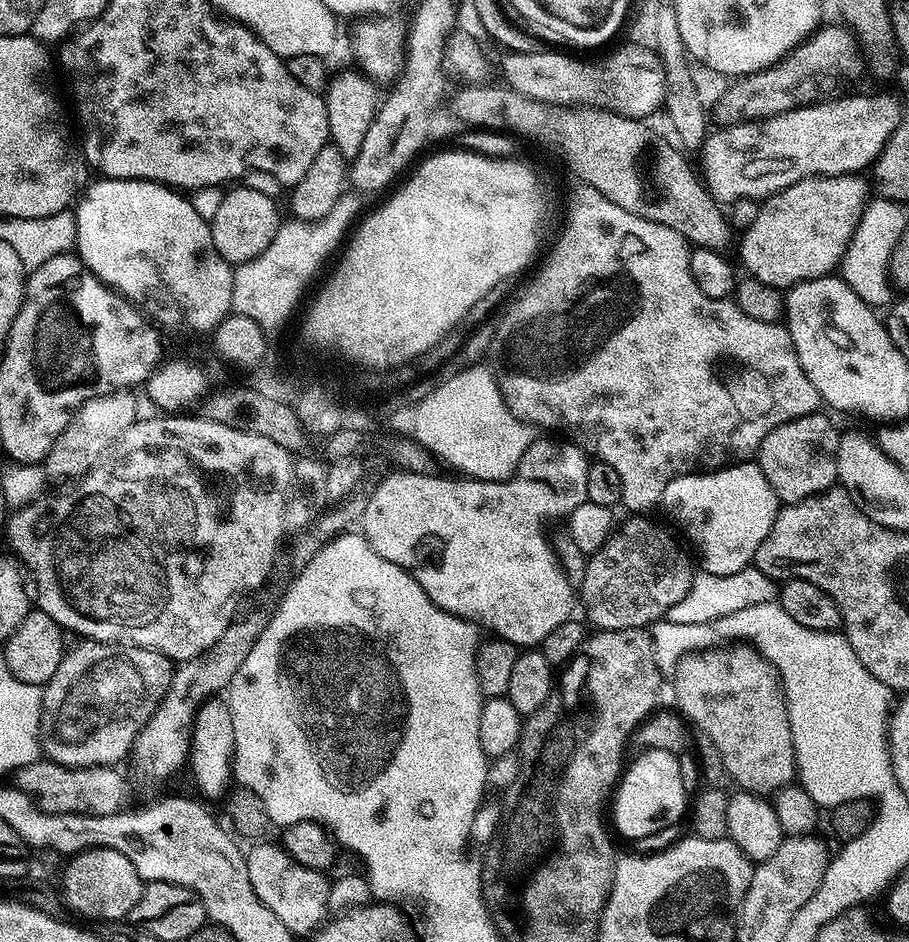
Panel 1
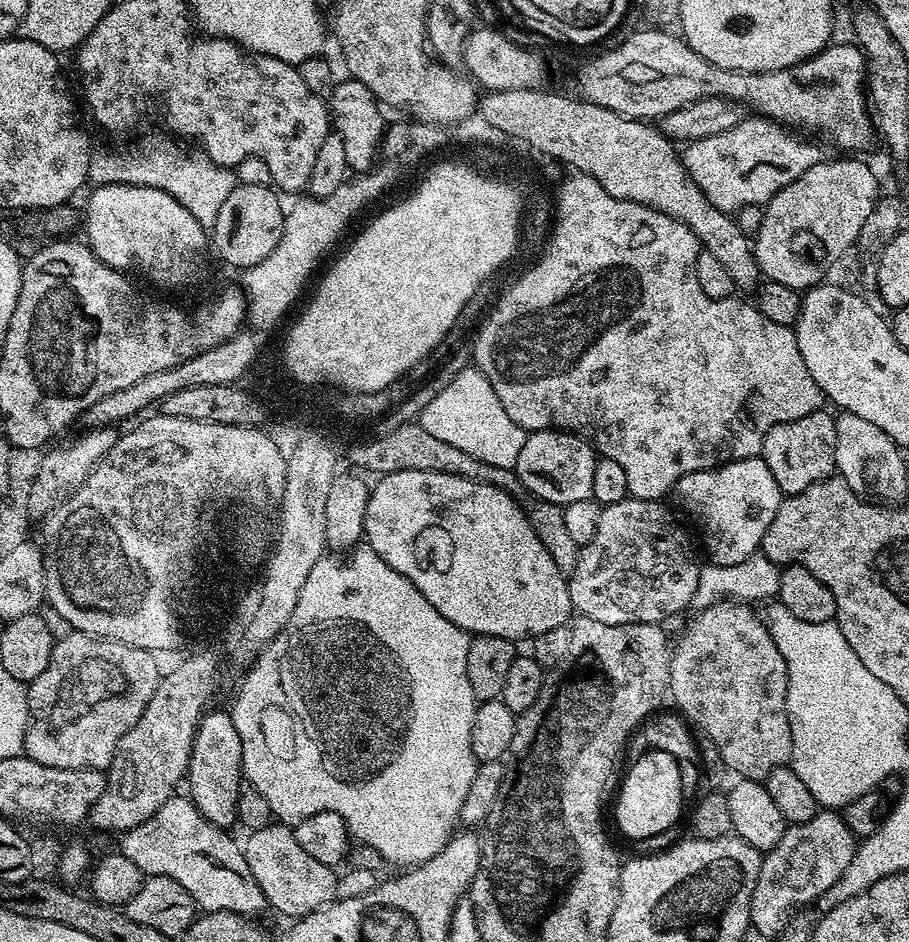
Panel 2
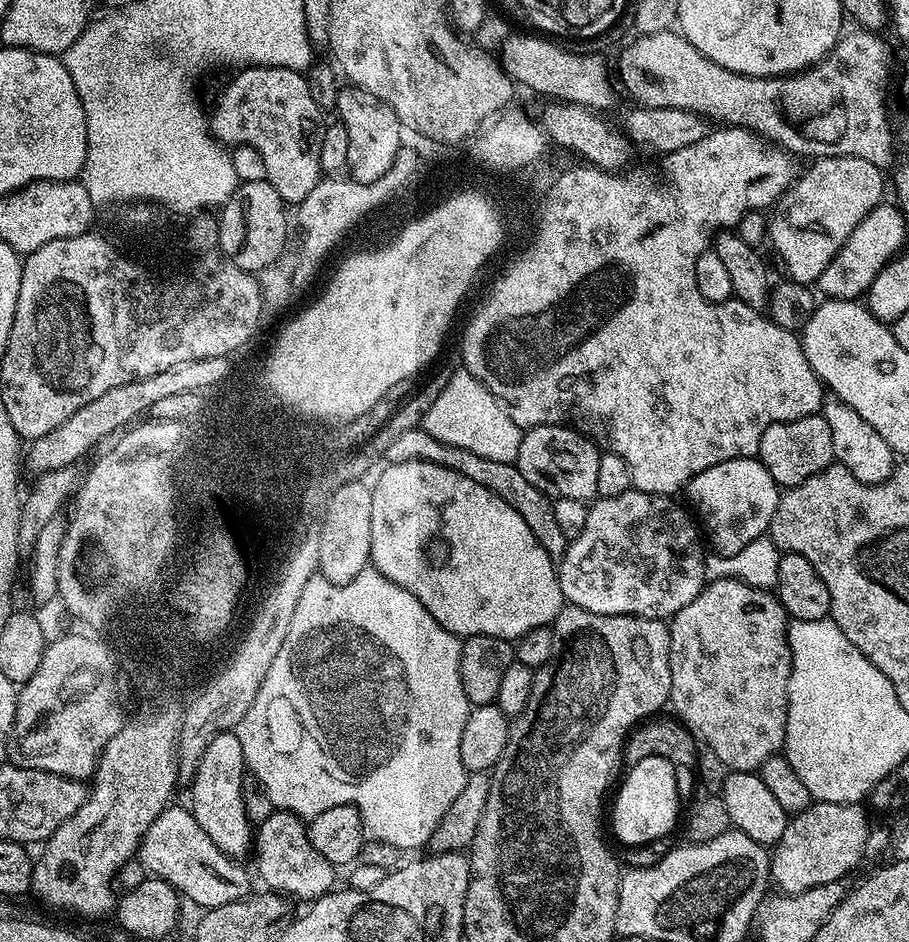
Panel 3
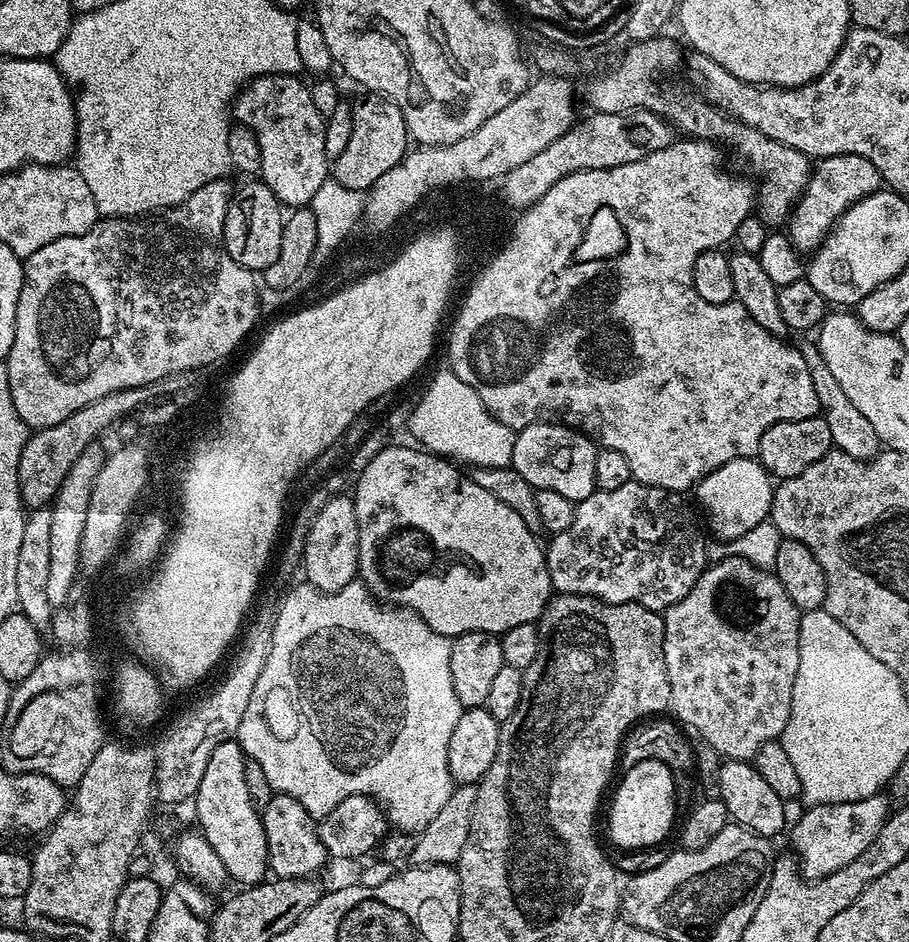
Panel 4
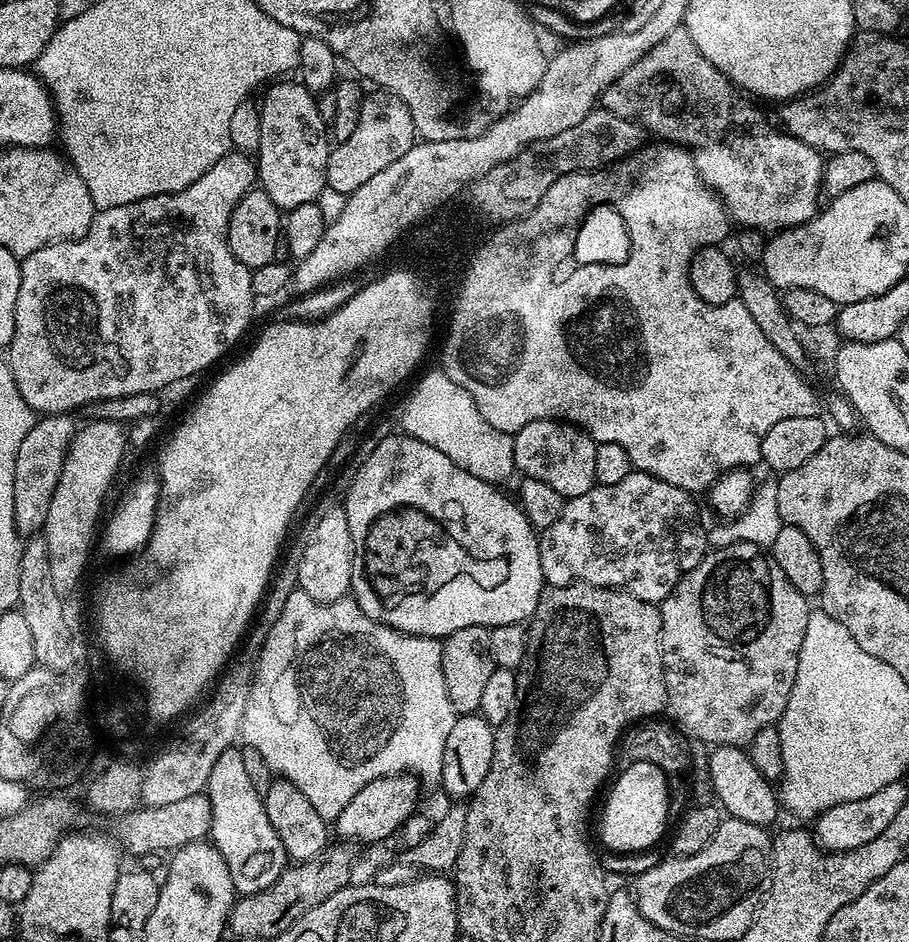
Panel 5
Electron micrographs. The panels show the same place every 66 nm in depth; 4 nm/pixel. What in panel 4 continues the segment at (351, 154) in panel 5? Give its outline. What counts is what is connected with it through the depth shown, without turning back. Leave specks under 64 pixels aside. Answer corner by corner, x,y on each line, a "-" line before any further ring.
364,94
360,101
355,101
352,104
352,121
354,130
350,130
350,143
340,156
335,157
330,172
342,186
364,194
374,187
382,174
386,174
386,170
394,170
394,166
402,163
410,151
410,137
402,110
384,96

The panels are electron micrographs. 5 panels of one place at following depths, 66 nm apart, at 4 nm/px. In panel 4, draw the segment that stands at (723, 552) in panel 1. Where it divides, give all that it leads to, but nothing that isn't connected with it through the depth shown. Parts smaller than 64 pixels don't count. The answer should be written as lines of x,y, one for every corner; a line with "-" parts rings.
747,456
746,458
734,458
718,466
718,470
706,474
706,478
702,478
696,485
694,495
700,499
700,504
704,507
705,514
708,515
708,524
712,527
713,534
721,536
721,541
727,542
734,538
742,538
746,530
754,530
754,526
765,523
769,519
772,511
773,491
773,477
769,476
768,471
760,465
759,459

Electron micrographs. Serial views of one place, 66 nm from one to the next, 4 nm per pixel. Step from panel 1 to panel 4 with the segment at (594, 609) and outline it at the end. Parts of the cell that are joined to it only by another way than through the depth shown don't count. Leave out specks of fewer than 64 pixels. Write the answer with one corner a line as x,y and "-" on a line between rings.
634,479
628,480
626,486
618,486
618,490
589,494
576,504
574,522
566,530
555,533
546,544
553,589
559,595
592,596
607,604
640,604
659,613
680,601
693,588
709,559
696,516
684,499
679,492
639,484

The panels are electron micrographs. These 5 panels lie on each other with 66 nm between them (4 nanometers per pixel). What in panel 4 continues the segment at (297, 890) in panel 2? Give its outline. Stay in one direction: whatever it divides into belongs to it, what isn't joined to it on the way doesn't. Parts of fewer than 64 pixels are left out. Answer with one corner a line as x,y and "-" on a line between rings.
273,795
270,803
262,809
262,819
266,830
268,866
273,877
281,880
297,880
303,876
312,878
324,863
329,863
330,857
320,841
317,821
308,813
306,806
302,806
302,802
298,802
292,796

